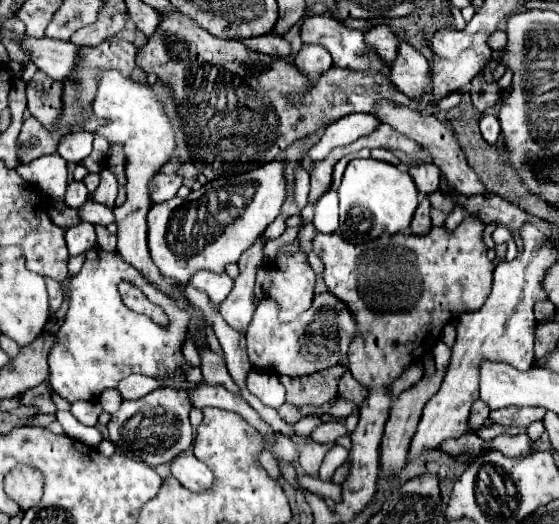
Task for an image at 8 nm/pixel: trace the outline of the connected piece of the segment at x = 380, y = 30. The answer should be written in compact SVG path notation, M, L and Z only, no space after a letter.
M380 24L366 32L366 42L376 48L376 52L386 60L392 62L396 58L396 48L400 44L400 36L388 24Z

